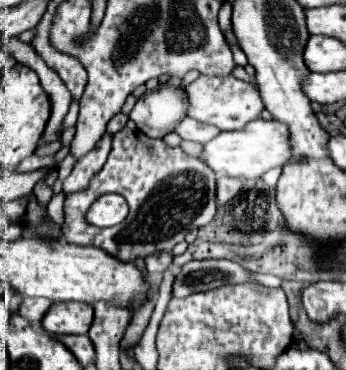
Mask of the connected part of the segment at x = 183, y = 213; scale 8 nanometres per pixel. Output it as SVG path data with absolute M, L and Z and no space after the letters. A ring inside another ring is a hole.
M122 128L120 132L114 134L110 156L108 156L106 164L102 166L102 170L96 172L96 176L92 176L92 182L88 182L88 188L84 188L84 192L76 192L76 194L66 196L66 202L64 202L64 238L70 244L96 246L96 248L102 248L120 260L134 262L134 258L138 258L138 256L146 258L152 252L172 250L178 242L184 240L184 236L190 230L210 224L214 214L216 214L216 176L214 176L212 168L208 168L208 164L204 164L198 158L188 156L182 148L170 148L164 140L148 138L140 130ZM110 192L126 198L126 202L130 206L126 220L112 226L112 228L96 228L92 224L88 224L86 212L92 206L92 202L98 196L110 194Z

